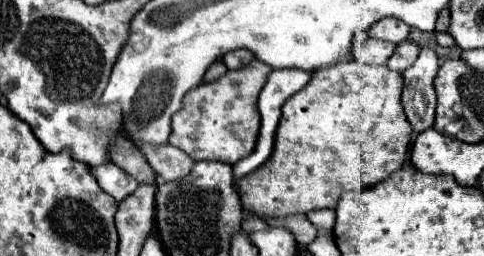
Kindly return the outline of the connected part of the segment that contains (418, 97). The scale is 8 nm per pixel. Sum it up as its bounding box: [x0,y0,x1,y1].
[403,47,439,131]

